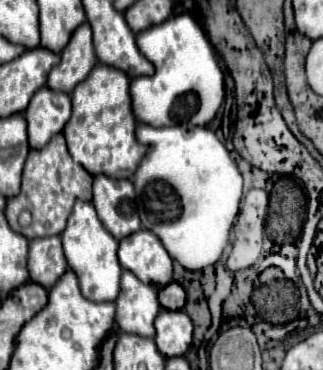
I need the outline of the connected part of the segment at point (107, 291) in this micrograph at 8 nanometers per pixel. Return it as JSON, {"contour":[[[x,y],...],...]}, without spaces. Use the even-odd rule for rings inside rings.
{"contour":[[[83,200],[75,202],[75,208],[67,220],[67,228],[61,234],[61,240],[63,240],[67,264],[77,274],[83,296],[93,302],[113,302],[119,296],[121,272],[123,272],[117,258],[119,242],[105,230],[91,202],[83,202]]]}

